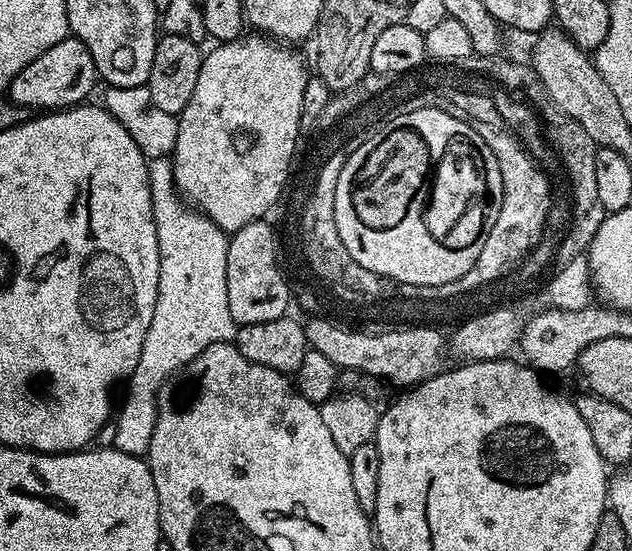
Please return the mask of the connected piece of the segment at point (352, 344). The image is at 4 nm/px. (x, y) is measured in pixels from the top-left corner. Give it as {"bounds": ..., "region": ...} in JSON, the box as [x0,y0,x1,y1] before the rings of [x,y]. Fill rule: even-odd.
{"bounds":[305,318,445,390],"region":[[[311,318],[306,321],[305,327],[310,351],[325,354],[325,358],[333,361],[335,367],[340,370],[359,370],[367,378],[380,376],[381,379],[396,384],[399,390],[422,384],[444,367],[445,336],[442,336],[439,333],[442,331],[435,326],[413,327],[392,332],[355,333],[329,320]]]}

